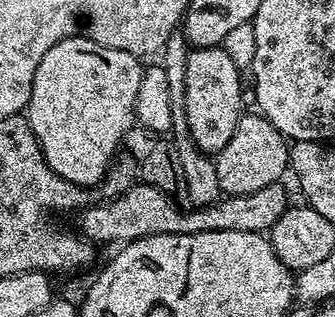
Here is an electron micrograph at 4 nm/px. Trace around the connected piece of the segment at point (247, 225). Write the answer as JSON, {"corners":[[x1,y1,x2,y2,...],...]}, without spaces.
{"corners":[[136,182,129,190,103,202,107,204,92,203,82,209,78,213,80,228,78,231,96,246,111,243,122,246,130,240,140,240,157,234,193,234,195,236,198,232,220,232,221,230,267,234,277,222,277,218,281,218,281,214,289,207,287,192,283,187,282,183,270,184,261,190,253,190,253,194,223,196,204,208,188,207,187,212,179,212,180,205,164,192,148,184]]}

